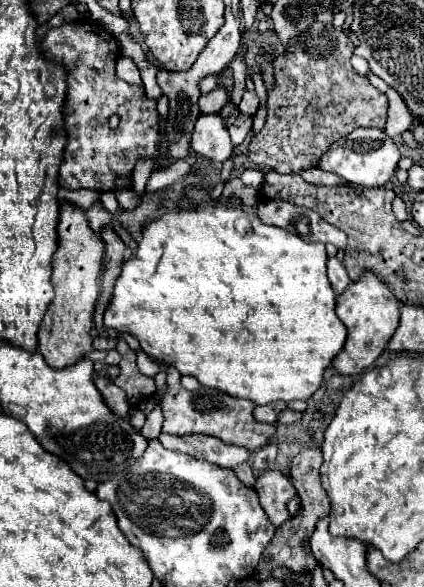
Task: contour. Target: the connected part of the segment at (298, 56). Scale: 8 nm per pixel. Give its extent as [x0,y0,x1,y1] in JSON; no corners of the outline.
[250,28,388,174]

